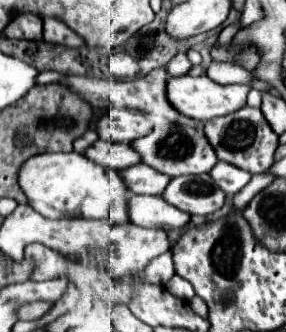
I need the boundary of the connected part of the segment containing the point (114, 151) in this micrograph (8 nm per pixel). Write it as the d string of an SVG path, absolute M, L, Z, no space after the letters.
M96 140L92 146L84 150L84 156L112 170L124 170L140 162L140 156L128 144L112 144L106 140Z

